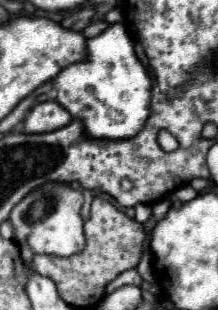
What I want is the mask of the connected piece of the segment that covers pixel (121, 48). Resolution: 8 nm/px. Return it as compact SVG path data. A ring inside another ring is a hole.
M122 22L110 24L104 32L88 38L86 60L64 68L52 86L58 92L56 102L84 126L84 136L96 140L134 138L150 116L152 80L136 56L134 42Z

